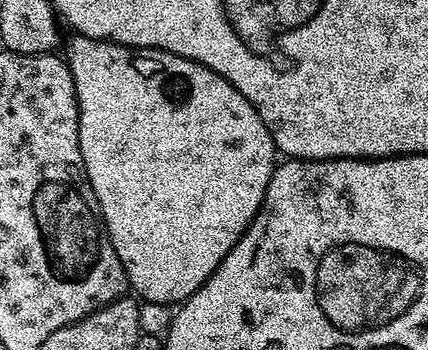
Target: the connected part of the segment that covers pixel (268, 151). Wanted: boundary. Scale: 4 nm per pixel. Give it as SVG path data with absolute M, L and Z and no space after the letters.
M76 37L68 47L66 62L72 71L72 80L76 86L76 100L80 106L80 152L90 185L98 197L100 211L104 214L104 225L108 236L124 262L124 272L129 288L145 303L167 303L179 305L189 299L206 280L218 269L218 265L228 256L230 249L244 236L244 231L260 212L264 203L264 194L270 185L272 172L278 166L276 143L272 140L268 127L258 117L254 105L230 85L216 71L190 61L186 57L171 55L168 51L153 51L123 47L121 43L110 43L102 39Z

